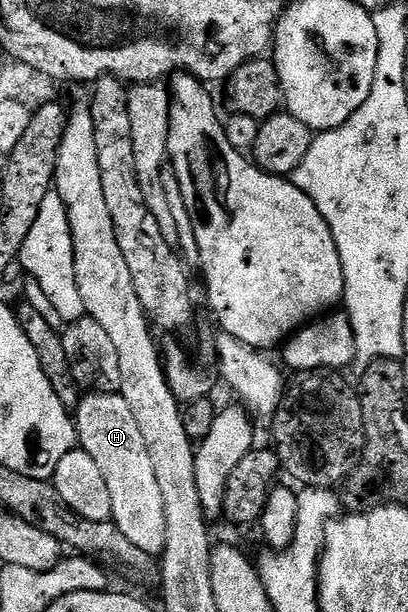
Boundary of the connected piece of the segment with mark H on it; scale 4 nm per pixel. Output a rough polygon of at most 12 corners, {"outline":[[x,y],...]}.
{"outline":[[120,393],[82,394],[80,450],[112,522],[156,557],[167,513],[147,441]]}

